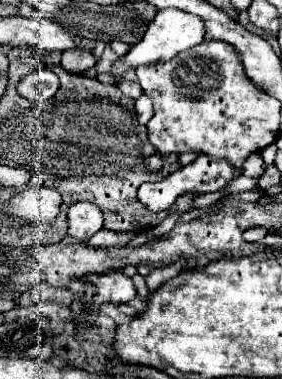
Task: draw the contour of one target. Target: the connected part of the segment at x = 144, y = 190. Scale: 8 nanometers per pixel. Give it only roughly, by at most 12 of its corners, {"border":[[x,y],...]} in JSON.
{"border":[[208,156],[138,188],[150,210],[168,210],[182,194],[222,190],[232,166]]}

